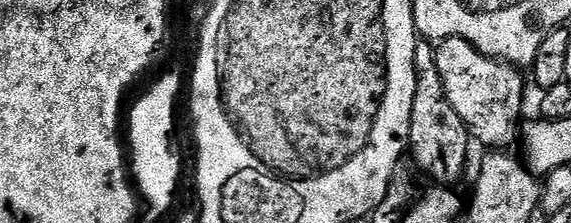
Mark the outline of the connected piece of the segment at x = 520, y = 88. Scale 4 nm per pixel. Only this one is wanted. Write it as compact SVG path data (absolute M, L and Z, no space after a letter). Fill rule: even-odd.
M447 38L435 49L446 98L466 124L470 137L489 148L501 148L511 143L522 123L521 99L525 96L525 80L521 76L524 75L511 64L502 64L500 60L483 55L463 38Z

